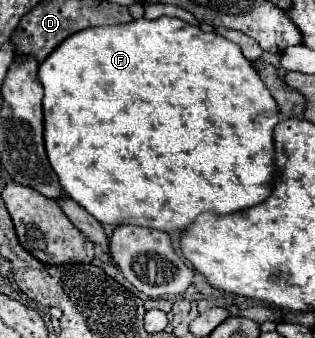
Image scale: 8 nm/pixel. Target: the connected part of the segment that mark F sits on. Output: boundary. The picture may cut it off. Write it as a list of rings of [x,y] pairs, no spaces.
[[[162,16],[158,20],[132,20],[120,26],[100,26],[76,32],[60,44],[44,64],[40,64],[38,78],[44,86],[44,142],[52,168],[58,172],[64,192],[88,210],[102,224],[136,224],[146,228],[156,228],[164,232],[186,230],[200,214],[214,212],[218,216],[234,214],[254,204],[262,204],[274,186],[274,136],[272,130],[278,124],[278,106],[270,90],[264,86],[252,62],[244,58],[240,46],[222,38],[216,32],[202,32],[198,26],[190,26],[180,18]]]

